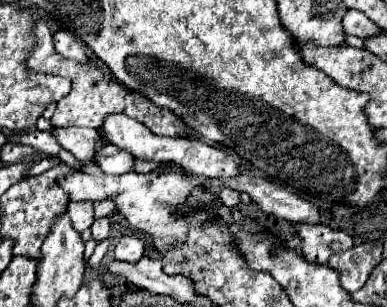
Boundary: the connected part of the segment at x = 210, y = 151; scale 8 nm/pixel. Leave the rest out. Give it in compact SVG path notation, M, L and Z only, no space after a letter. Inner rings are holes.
M108 115L104 119L104 123L98 129L100 137L108 143L114 143L118 149L132 153L136 159L144 159L144 161L158 161L158 163L176 163L180 167L186 169L186 173L190 175L202 175L202 177L210 177L210 179L226 179L226 177L234 177L240 173L238 163L234 161L234 157L230 157L226 151L222 151L220 147L200 141L200 139L188 139L188 137L162 137L162 135L154 135L148 127L144 127L140 121L130 119L126 115Z

